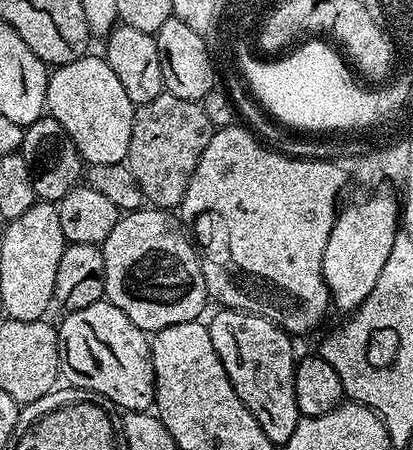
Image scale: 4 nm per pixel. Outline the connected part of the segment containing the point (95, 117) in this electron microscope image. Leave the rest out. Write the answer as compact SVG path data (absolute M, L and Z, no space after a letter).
M93 55L79 57L74 63L55 66L48 75L47 112L70 135L74 147L89 166L127 162L130 135L136 106L110 71L107 60Z

